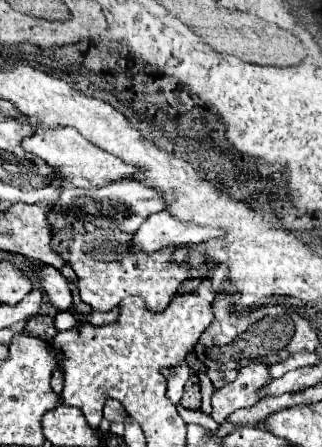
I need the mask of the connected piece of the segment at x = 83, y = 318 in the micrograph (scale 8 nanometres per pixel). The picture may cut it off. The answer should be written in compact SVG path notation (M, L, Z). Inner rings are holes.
M114 308L112 312L90 312L90 314L78 314L74 312L76 320L80 324L92 324L92 326L104 326L104 324L110 324L110 322L116 322L118 318L118 308Z

